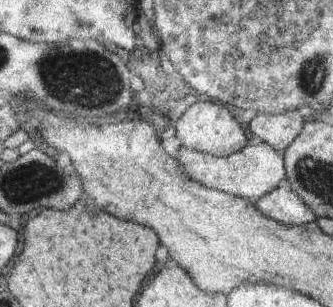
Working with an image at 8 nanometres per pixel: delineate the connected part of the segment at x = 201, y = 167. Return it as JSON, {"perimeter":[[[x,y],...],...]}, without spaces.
{"perimeter":[[[264,141],[248,144],[242,150],[227,157],[217,157],[181,145],[177,159],[196,182],[253,201],[270,193],[276,188],[278,180],[284,178],[285,166],[282,166],[282,158],[276,152],[272,152],[272,147]]]}

